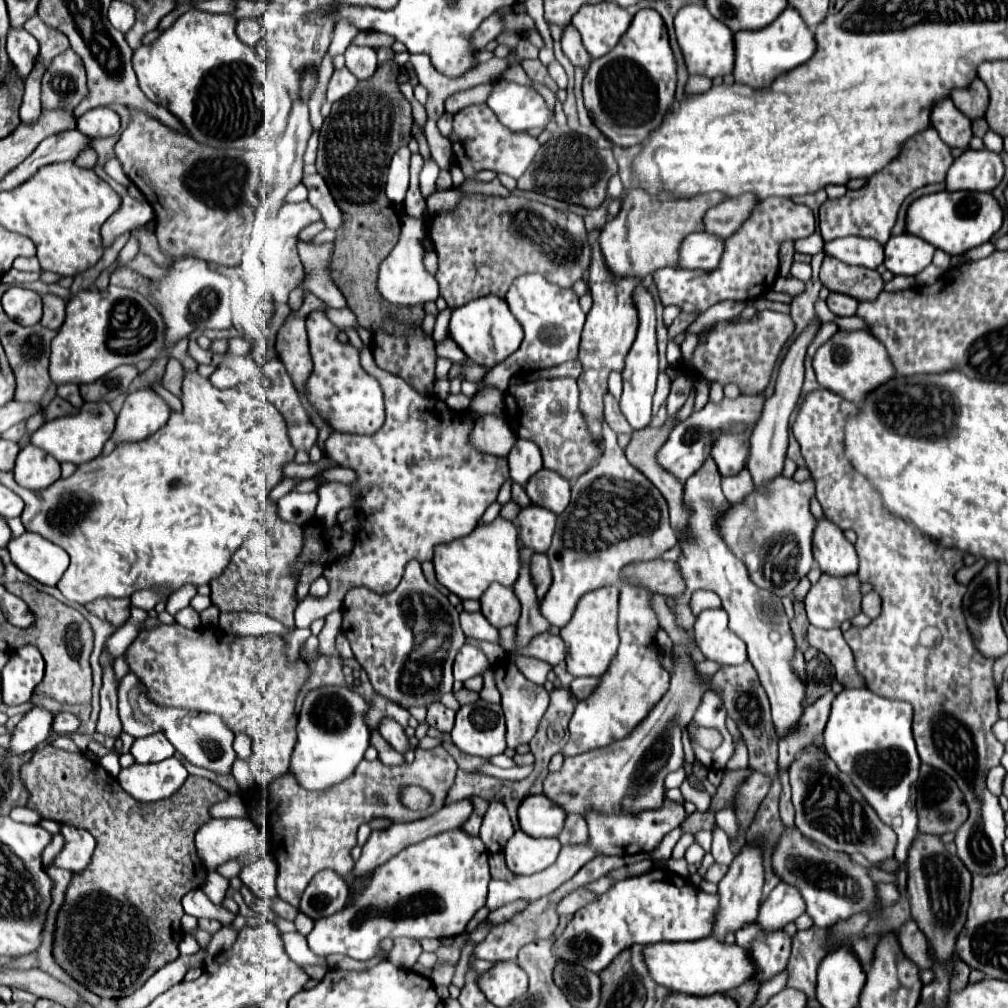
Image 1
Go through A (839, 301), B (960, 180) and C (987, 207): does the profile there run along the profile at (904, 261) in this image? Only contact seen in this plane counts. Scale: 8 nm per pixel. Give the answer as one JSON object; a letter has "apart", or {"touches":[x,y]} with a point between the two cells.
{"A":"apart","B":"apart","C":{"touches":[921,239]}}

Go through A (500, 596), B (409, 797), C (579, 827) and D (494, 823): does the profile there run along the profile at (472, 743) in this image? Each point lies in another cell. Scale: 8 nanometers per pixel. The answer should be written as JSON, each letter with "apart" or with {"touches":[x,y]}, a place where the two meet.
{"A":"apart","B":"apart","C":"apart","D":"apart"}

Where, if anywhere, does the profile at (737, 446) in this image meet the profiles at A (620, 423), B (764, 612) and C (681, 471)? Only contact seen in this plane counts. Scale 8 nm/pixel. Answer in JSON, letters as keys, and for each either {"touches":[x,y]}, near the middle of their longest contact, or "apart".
{"A":"apart","B":{"touches":[716,465]},"C":{"touches":[726,432]}}

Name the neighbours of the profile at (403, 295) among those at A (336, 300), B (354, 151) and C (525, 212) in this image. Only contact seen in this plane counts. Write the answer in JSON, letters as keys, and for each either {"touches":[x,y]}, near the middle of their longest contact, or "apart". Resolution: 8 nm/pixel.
{"A":"apart","B":{"touches":[388,255]},"C":{"touches":[438,285]}}

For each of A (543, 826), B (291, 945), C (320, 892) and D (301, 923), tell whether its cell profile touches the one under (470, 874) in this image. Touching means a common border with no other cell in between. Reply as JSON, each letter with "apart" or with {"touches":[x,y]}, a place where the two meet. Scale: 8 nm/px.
{"A":"apart","B":{"touches":[311,949]},"C":{"touches":[341,910]},"D":{"touches":[311,928]}}

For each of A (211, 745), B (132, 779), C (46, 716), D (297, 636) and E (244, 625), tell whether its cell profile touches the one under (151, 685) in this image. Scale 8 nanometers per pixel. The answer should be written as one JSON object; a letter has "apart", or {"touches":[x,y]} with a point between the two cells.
{"A":{"touches":[180,707]},"B":"apart","C":"apart","D":{"touches":[287,648]},"E":{"touches":[235,633]}}

